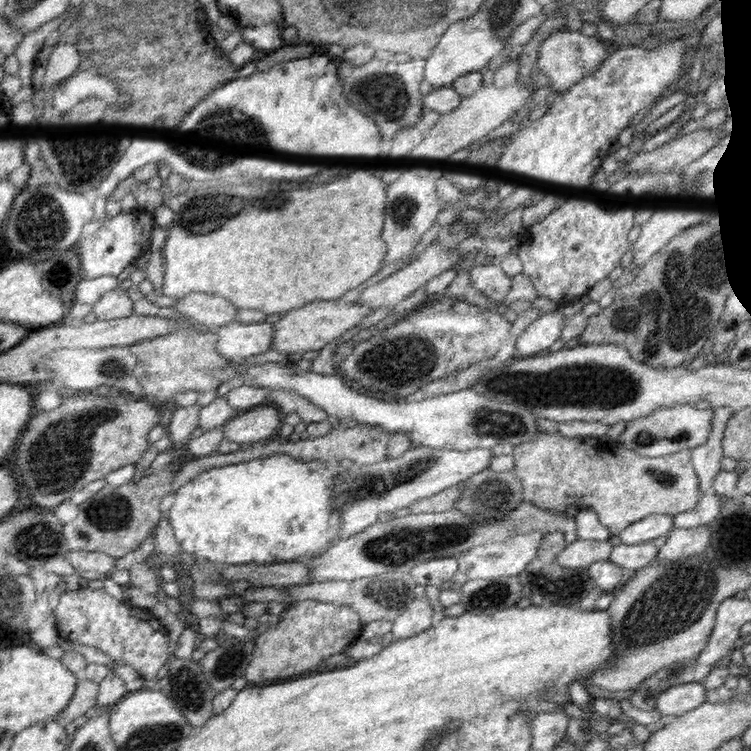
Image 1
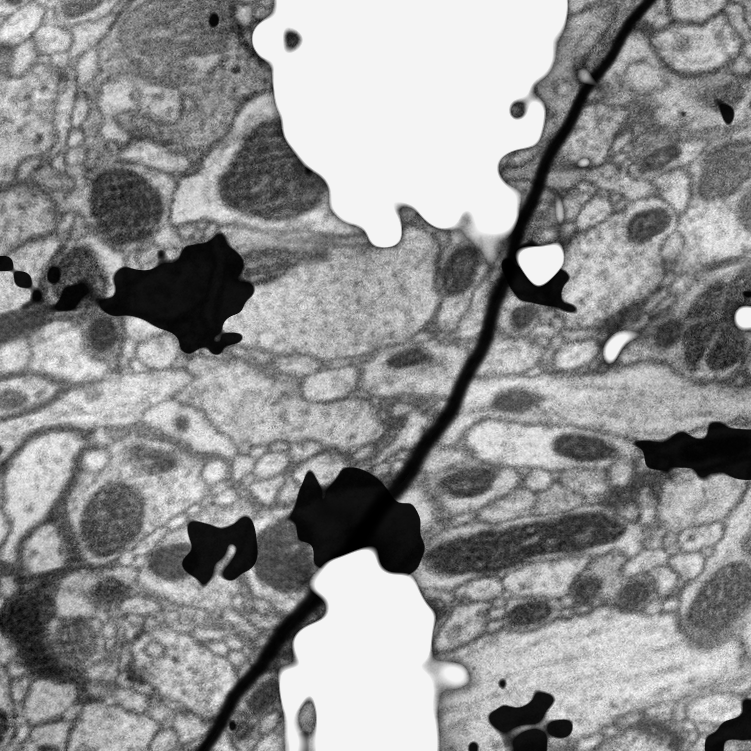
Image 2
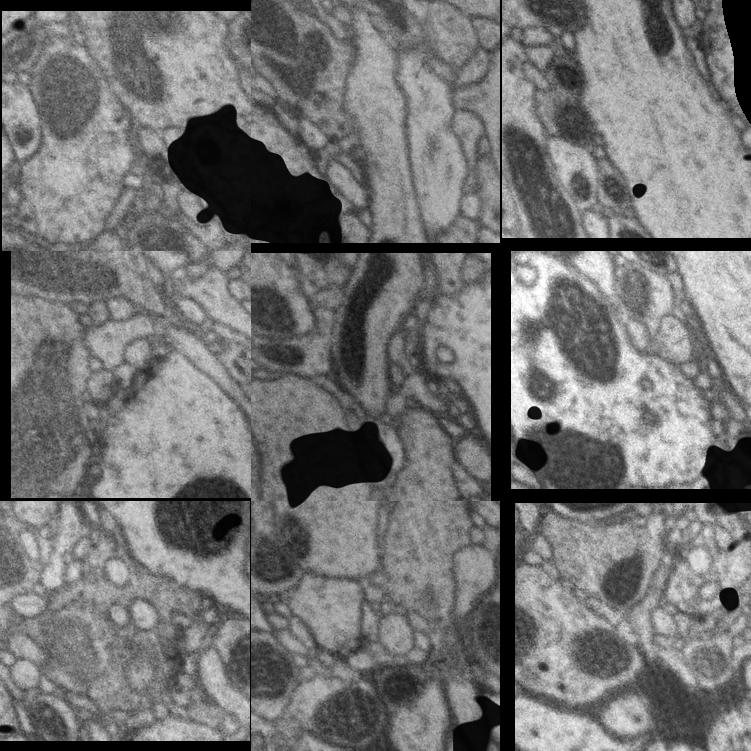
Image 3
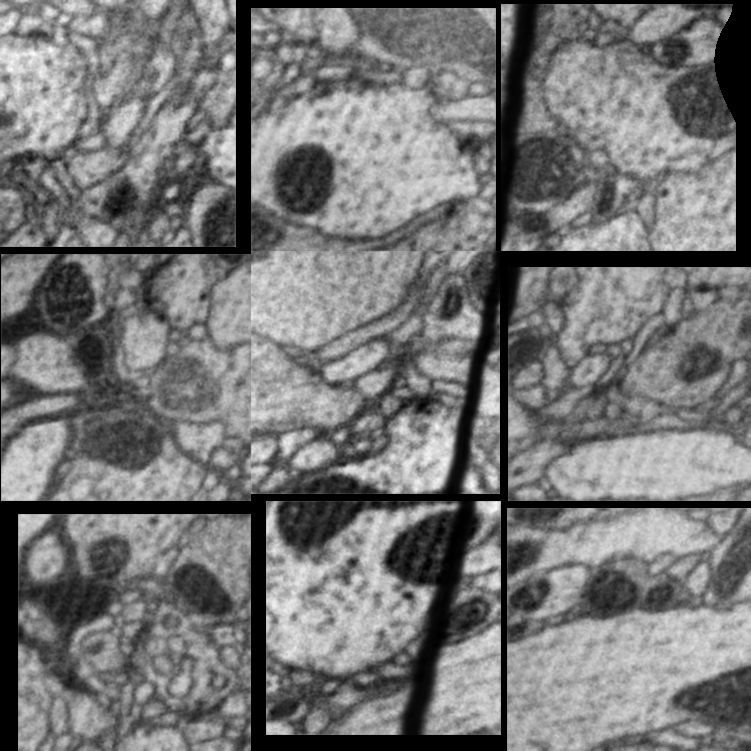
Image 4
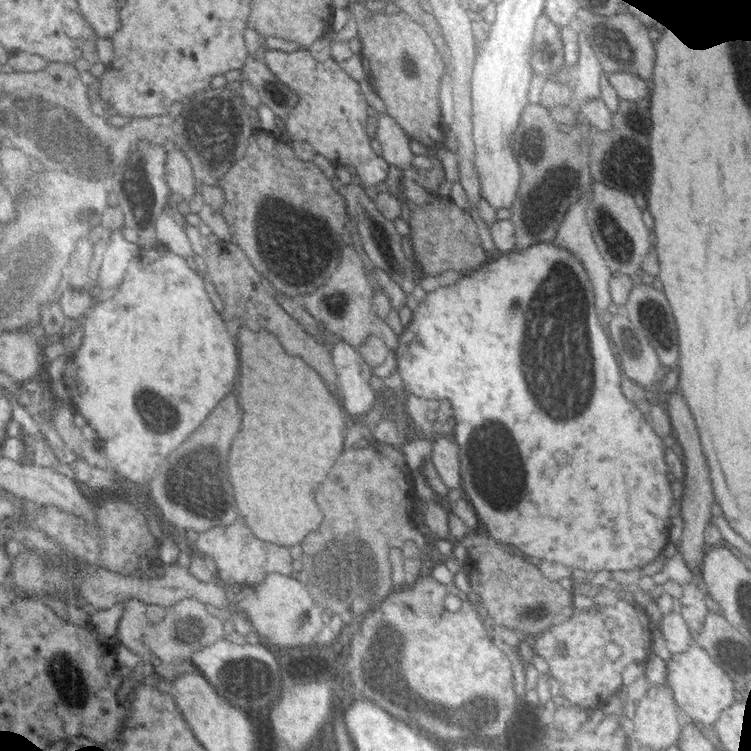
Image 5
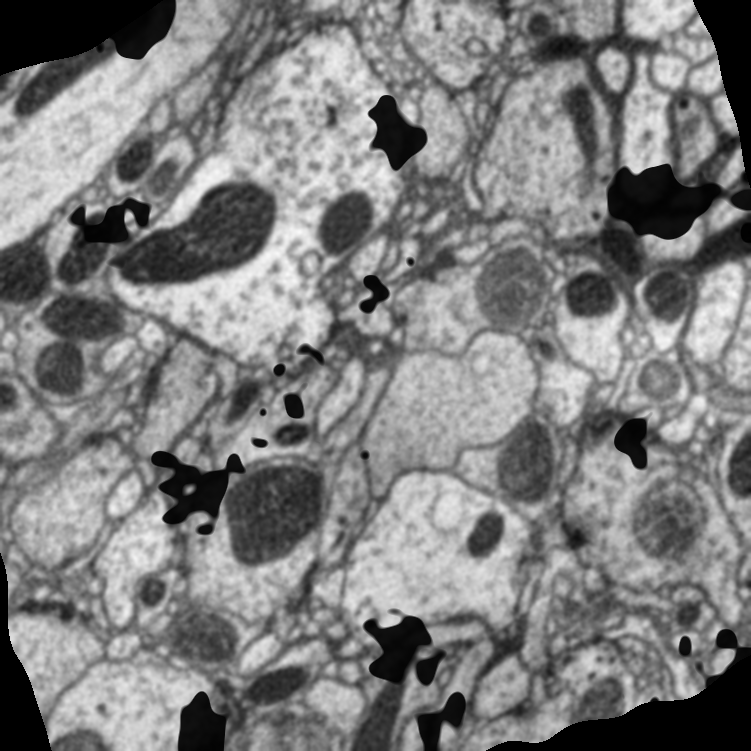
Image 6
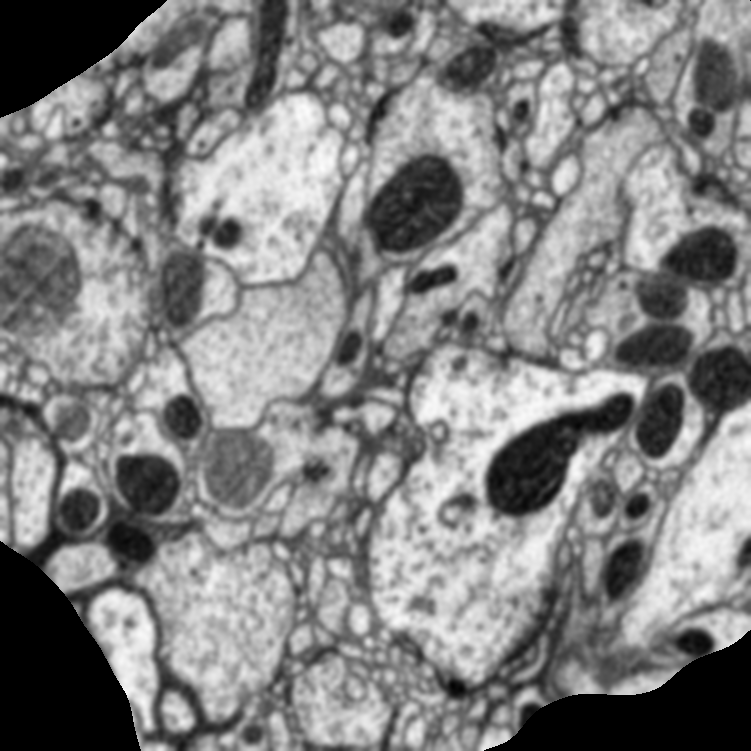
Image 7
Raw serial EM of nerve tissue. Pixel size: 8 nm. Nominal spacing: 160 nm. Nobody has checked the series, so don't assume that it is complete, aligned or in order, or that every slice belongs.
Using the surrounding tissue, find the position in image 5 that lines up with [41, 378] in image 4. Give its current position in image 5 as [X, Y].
[314, 713]

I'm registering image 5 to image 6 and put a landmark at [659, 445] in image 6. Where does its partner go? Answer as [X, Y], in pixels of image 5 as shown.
[133, 602]

